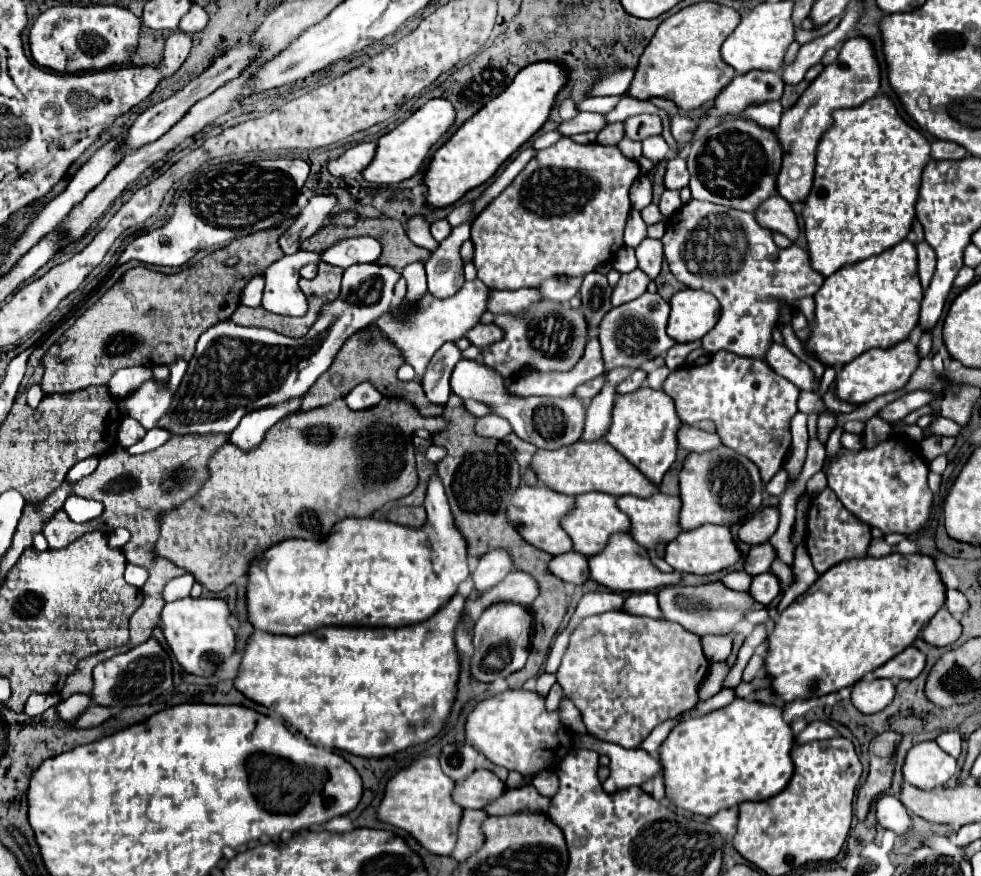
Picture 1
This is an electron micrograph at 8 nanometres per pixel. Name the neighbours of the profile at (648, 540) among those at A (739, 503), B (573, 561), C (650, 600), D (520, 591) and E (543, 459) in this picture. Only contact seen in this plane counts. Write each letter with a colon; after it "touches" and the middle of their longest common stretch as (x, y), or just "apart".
A: touches (678, 512)
B: apart
C: apart
D: apart
E: touches (636, 495)

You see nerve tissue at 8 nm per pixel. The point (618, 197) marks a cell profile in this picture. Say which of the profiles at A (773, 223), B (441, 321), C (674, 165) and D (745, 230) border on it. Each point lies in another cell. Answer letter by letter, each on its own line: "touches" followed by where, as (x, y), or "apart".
A: apart
B: touches (483, 283)
C: apart
D: apart

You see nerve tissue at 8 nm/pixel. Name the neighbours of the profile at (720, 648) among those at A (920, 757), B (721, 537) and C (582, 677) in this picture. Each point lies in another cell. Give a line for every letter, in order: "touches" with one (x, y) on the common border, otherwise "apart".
A: apart
B: apart
C: touches (703, 651)

